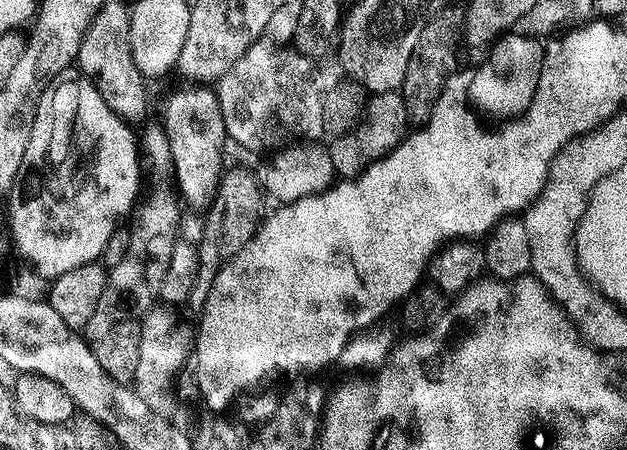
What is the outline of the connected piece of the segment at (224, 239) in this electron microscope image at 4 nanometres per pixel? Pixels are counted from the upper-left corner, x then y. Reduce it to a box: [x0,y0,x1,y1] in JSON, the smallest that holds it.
[188,167,267,308]

